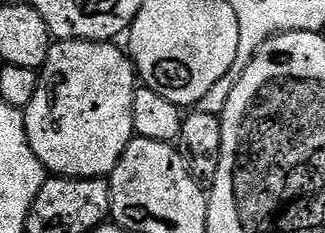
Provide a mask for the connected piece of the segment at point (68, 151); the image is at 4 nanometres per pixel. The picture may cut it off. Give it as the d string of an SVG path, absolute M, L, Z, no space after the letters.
M62 39L54 42L49 48L45 64L39 68L37 77L37 88L31 97L29 106L24 108L23 122L25 124L25 139L29 142L29 148L32 149L34 157L41 162L46 172L52 173L57 177L66 179L100 179L108 177L115 169L119 157L125 151L129 140L134 138L133 130L133 104L132 93L135 89L135 68L133 60L124 50L117 48L118 44L113 41L90 41L87 39Z

